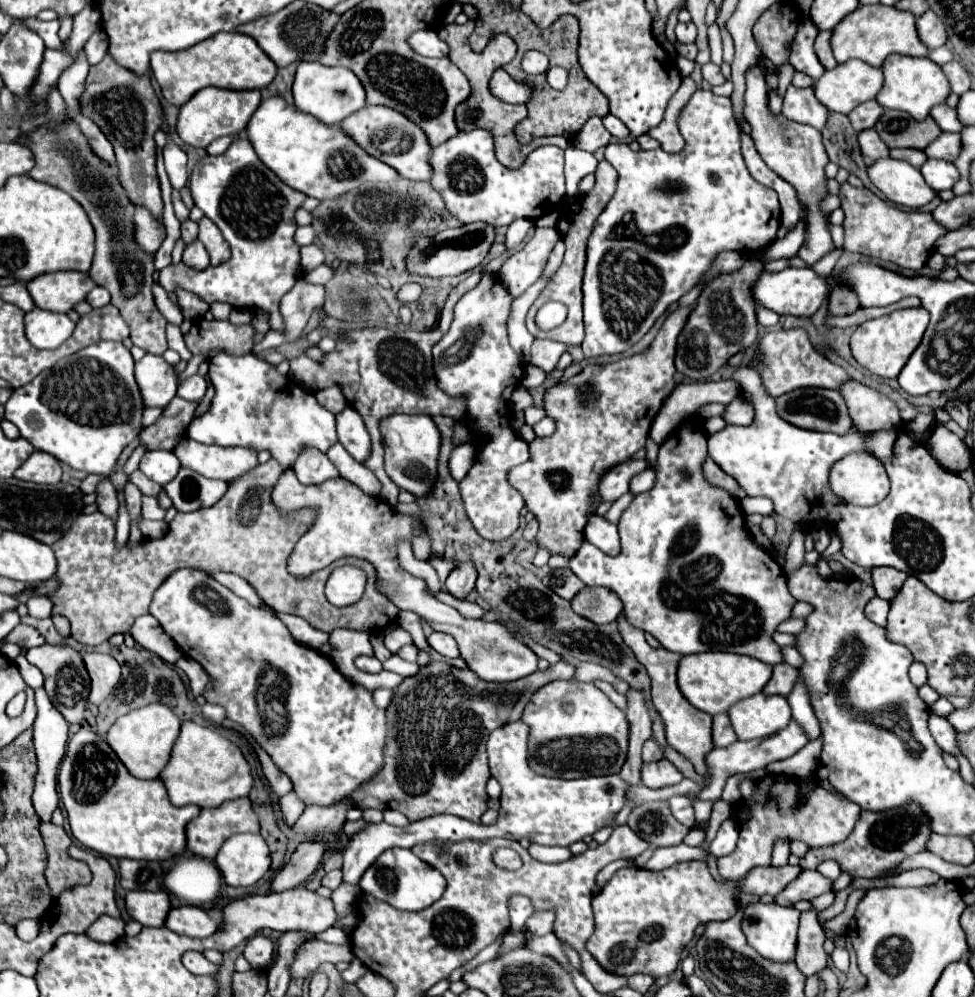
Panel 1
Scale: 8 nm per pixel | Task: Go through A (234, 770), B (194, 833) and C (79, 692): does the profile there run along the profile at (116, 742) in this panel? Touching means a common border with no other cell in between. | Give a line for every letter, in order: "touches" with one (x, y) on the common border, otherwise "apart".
A: touches (171, 749)
B: apart
C: apart

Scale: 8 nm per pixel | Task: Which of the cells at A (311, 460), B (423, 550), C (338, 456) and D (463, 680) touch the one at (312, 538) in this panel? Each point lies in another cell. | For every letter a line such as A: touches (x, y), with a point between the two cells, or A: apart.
A: touches (312, 484)
B: touches (416, 534)
C: touches (359, 487)
D: touches (495, 681)

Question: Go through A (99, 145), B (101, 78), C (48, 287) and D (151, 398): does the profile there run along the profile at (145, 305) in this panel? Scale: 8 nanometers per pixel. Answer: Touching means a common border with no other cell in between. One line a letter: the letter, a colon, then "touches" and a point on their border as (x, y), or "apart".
A: touches (90, 146)
B: touches (123, 187)
C: touches (91, 279)
D: touches (153, 354)

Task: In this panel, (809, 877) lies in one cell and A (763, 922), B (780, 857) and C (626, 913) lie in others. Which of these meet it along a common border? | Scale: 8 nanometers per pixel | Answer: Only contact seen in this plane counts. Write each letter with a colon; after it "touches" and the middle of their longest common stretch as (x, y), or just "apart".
A: touches (782, 905)
B: apart
C: touches (790, 882)

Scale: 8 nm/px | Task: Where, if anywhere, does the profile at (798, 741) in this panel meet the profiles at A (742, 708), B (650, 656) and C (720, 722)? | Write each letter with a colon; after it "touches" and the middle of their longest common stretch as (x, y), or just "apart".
A: touches (765, 736)
B: touches (704, 760)
C: touches (726, 746)

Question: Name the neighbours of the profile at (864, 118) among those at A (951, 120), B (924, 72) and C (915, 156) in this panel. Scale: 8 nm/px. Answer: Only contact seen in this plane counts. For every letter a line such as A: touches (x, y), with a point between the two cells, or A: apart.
A: apart
B: touches (879, 104)
C: apart

